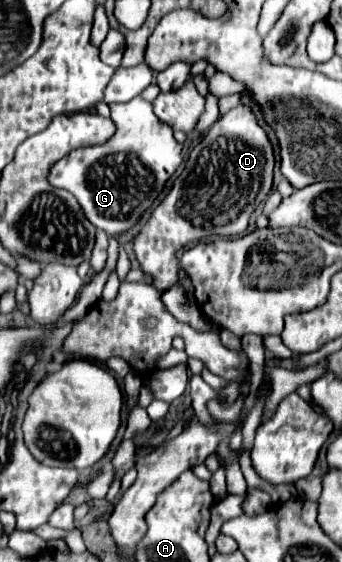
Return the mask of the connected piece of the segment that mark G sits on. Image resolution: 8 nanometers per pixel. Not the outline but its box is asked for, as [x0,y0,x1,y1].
[50,97,182,237]

